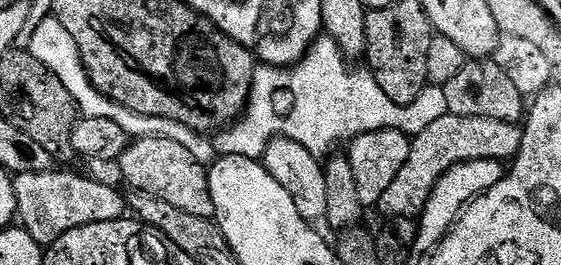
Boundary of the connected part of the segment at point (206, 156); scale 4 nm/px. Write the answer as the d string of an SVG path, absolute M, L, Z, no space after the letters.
M49 17L37 25L36 32L32 35L30 50L34 57L38 57L38 61L42 61L42 65L46 65L46 69L50 69L50 73L54 73L54 77L58 77L58 81L62 81L62 85L66 85L83 118L105 118L116 121L133 140L162 137L178 141L178 145L183 145L189 153L194 153L194 157L203 167L209 168L216 162L218 156L215 142L201 132L194 131L178 121L170 121L166 117L146 117L142 113L134 113L134 109L126 109L126 105L106 98L92 83L92 78L88 76L82 57L78 53L78 45L74 45L74 37L66 33L66 25L62 25L59 19Z

